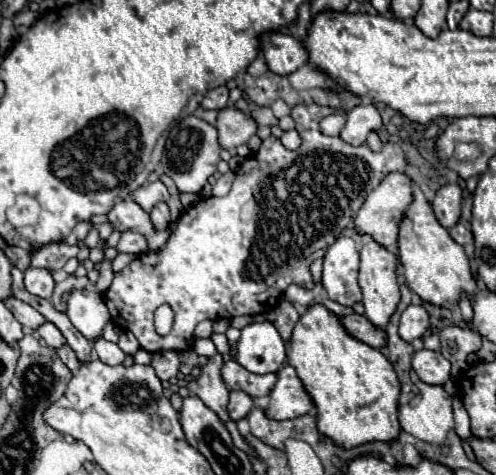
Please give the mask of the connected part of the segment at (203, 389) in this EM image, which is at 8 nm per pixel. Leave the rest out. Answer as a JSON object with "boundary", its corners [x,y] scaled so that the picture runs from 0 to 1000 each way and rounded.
{"boundary":[[[442,743],[421,752],[417,764],[405,773],[405,789],[397,798],[381,802],[377,819],[389,823],[425,865],[433,865],[446,878],[446,886],[458,895],[458,903],[462,903],[462,912],[470,920],[470,933],[482,945],[490,945],[494,954],[510,954],[510,945],[478,912],[474,886],[462,886],[462,878],[454,869],[458,844],[462,844],[462,819],[446,798],[446,773],[450,773],[450,756],[446,756]]]}

